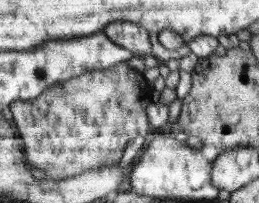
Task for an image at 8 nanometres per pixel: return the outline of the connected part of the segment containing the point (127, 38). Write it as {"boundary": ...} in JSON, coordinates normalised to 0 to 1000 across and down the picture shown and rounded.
{"boundary":[[[440,103],[394,148],[456,227],[486,232],[517,271],[583,266],[583,207],[571,153],[514,108]]]}

